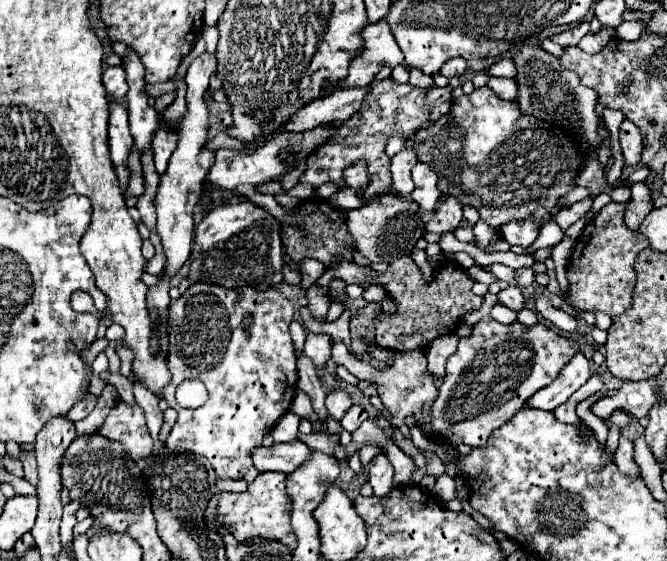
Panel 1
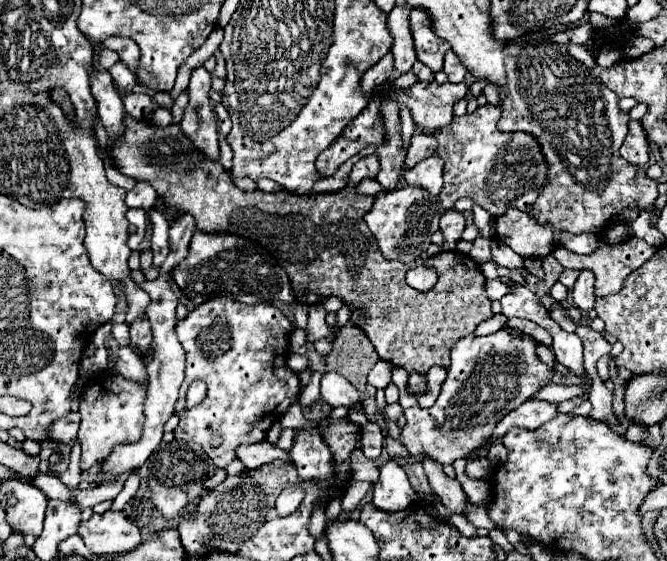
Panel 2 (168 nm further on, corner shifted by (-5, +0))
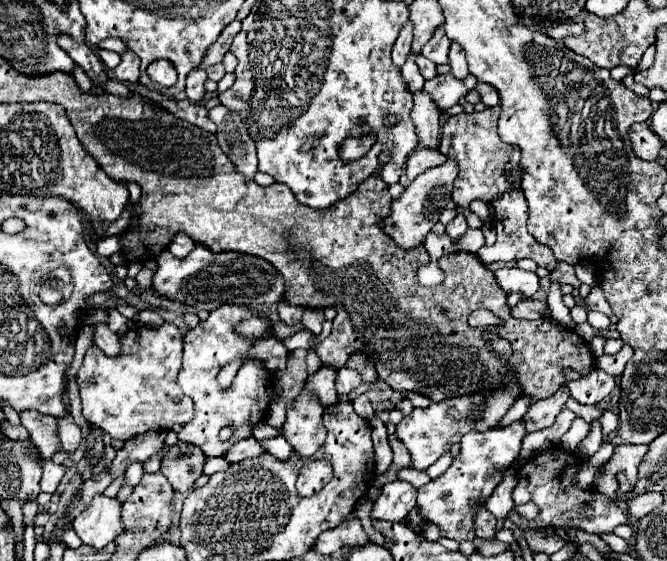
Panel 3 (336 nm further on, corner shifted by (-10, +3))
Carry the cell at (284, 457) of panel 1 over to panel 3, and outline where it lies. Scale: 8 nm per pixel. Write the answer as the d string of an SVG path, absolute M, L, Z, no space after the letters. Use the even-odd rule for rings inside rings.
M244 438L244 440L236 442L236 444L224 454L224 458L232 464L232 462L240 462L240 460L244 460L244 458L254 458L254 456L260 456L260 454L264 454L264 450L262 450L262 446L258 444L258 440L256 440L256 438Z

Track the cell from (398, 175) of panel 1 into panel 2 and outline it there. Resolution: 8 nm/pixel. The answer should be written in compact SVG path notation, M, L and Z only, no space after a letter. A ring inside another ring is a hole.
M417 129L413 133L413 137L411 137L411 147L407 151L407 157L405 157L405 165L403 167L405 169L415 167L421 159L431 157L435 153L435 149L437 149L435 137L433 135L425 135L425 133L421 133L421 129Z

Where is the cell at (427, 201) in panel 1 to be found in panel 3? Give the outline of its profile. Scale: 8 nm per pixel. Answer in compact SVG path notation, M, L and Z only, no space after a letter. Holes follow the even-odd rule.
M420 148L416 150L408 162L406 162L406 176L408 180L414 180L418 174L422 174L424 170L432 168L432 166L440 166L444 164L448 158L444 154L440 154L438 150L430 150L430 148Z

